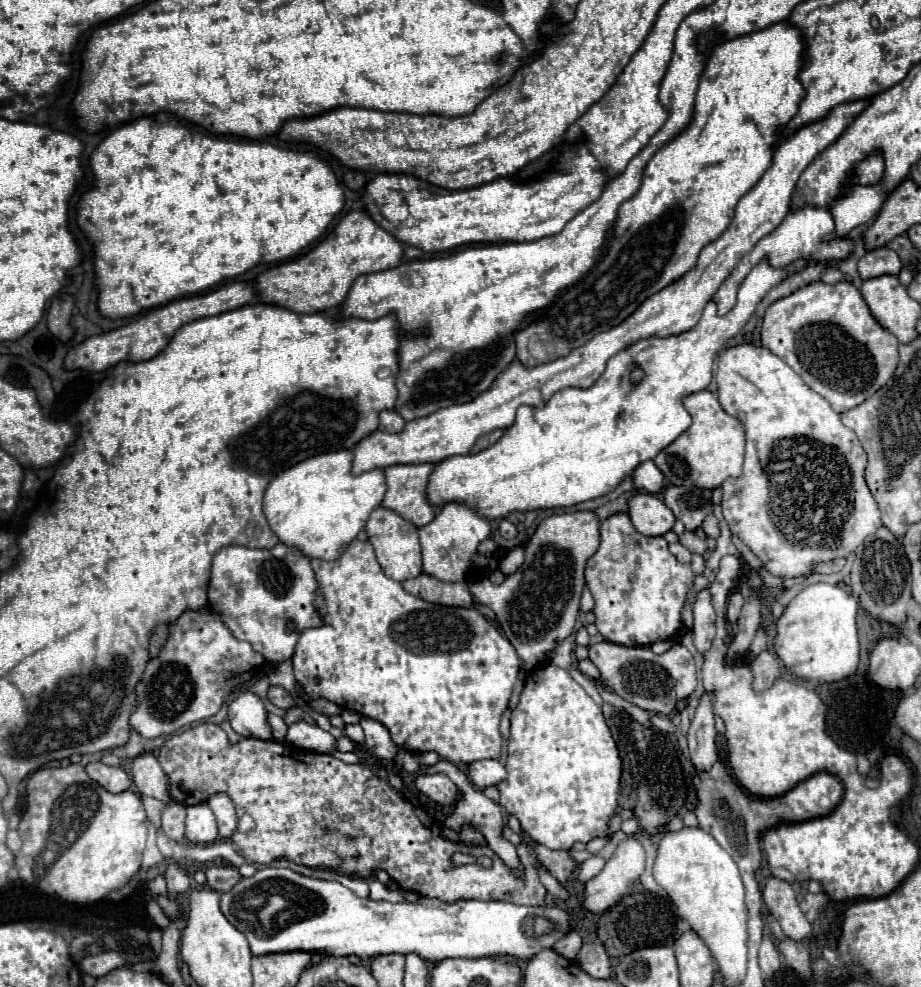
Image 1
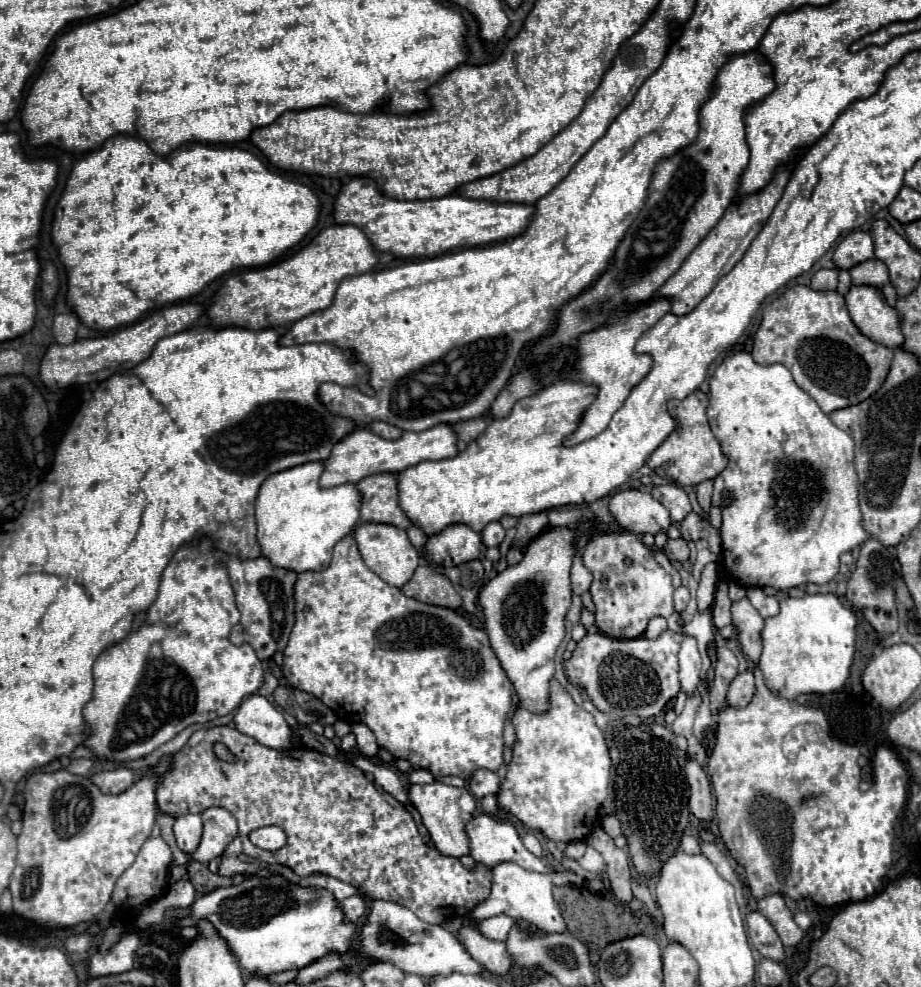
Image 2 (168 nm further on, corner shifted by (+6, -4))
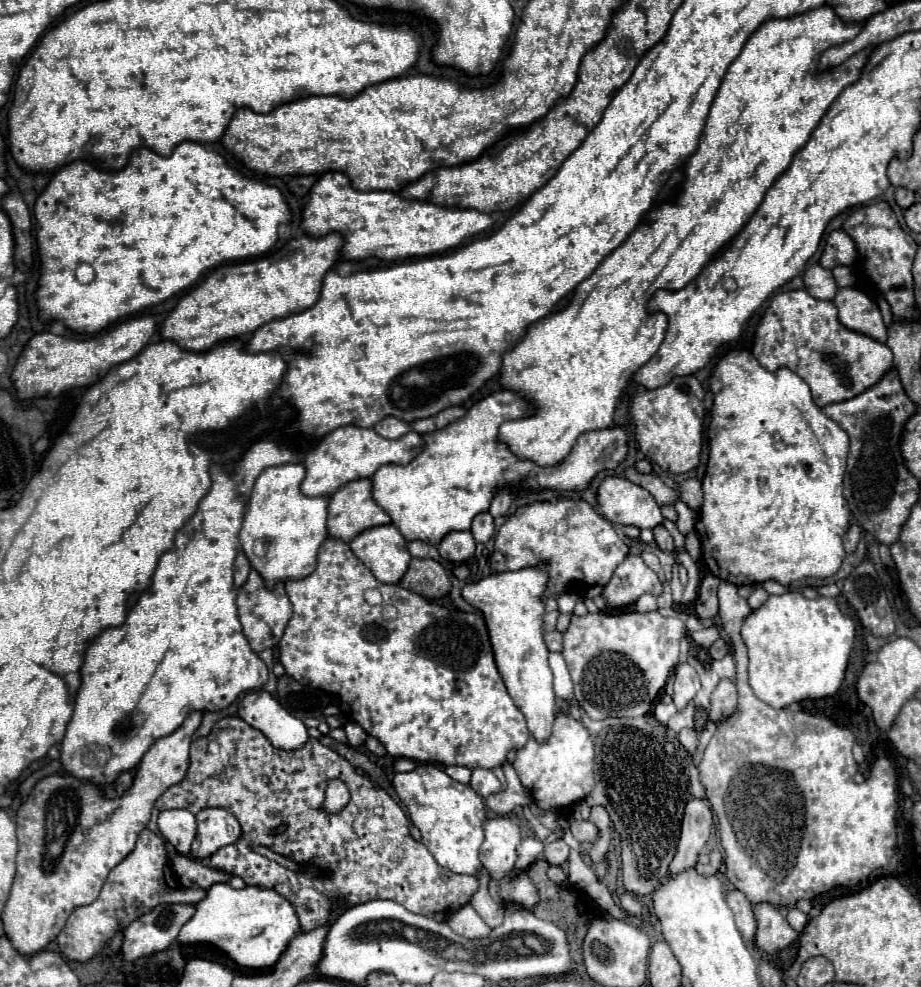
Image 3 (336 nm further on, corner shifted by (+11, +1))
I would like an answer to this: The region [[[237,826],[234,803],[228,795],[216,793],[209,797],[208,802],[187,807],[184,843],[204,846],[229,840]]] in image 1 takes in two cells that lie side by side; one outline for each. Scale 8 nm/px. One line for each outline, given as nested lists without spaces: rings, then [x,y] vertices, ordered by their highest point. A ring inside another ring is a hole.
[[[224,793],[209,797],[207,804],[212,809],[217,823],[217,840],[229,840],[238,826],[238,816],[232,800]]]
[[[207,802],[188,806],[185,817],[184,843],[204,846],[217,842],[217,836],[216,818]]]

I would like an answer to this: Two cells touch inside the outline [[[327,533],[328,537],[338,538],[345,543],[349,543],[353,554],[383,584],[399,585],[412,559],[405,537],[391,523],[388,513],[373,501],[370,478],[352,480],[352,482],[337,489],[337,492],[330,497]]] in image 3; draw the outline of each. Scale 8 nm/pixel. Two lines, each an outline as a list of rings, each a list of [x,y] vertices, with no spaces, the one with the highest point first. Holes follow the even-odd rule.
[[[370,478],[352,480],[352,482],[344,484],[329,499],[327,516],[328,537],[338,538],[345,543],[350,543],[355,536],[358,536],[364,530],[390,523],[391,518],[388,513],[373,501]]]
[[[392,523],[364,530],[349,546],[383,584],[399,585],[412,559],[405,537]]]

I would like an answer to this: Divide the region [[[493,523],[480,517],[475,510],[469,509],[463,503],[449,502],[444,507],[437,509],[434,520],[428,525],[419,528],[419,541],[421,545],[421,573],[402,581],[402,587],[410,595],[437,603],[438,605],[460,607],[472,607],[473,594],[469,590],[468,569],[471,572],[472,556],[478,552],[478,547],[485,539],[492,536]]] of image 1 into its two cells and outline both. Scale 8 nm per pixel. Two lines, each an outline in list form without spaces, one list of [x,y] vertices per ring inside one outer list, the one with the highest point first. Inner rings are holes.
[[[449,502],[437,509],[434,520],[428,525],[419,528],[419,541],[421,545],[421,571],[428,576],[436,577],[445,582],[468,581],[468,569],[471,572],[472,556],[478,552],[478,547],[485,539],[492,536],[493,523],[480,517],[475,510],[469,509],[463,503]]]
[[[421,572],[418,577],[406,579],[401,584],[403,589],[410,595],[430,603],[457,609],[472,607],[475,604],[473,594],[469,590],[468,581],[445,582]]]

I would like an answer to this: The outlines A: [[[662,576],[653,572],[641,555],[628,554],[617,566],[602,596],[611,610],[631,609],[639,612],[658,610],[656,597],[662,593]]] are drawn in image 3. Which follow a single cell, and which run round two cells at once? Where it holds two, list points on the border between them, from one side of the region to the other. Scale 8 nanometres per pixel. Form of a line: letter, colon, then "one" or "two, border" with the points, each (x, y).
A: two, border (655, 597), (652, 593), (646, 591), (634, 602), (633, 607)

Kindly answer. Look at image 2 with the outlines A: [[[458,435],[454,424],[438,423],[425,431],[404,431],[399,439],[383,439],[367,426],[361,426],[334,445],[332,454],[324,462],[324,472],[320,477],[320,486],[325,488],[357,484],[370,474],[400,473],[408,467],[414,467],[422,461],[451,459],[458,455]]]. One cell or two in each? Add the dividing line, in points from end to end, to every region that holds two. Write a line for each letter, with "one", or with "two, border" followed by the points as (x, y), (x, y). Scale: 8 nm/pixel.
A: one

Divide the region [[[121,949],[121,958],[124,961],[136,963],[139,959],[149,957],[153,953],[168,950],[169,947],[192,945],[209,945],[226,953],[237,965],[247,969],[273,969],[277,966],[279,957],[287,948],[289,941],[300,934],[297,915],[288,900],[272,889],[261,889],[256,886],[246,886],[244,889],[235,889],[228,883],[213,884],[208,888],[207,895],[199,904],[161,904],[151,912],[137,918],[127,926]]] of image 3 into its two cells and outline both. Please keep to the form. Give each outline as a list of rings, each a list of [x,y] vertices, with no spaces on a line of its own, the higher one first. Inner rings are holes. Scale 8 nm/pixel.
[[[228,883],[213,884],[208,888],[207,895],[196,905],[196,912],[179,931],[176,939],[177,946],[209,945],[226,953],[237,965],[247,969],[273,969],[277,966],[279,957],[287,948],[289,941],[300,934],[297,915],[288,900],[272,889],[261,889],[256,886],[246,886],[244,889],[235,889]]]
[[[161,904],[157,905],[151,912],[137,918],[127,926],[124,934],[123,945],[121,949],[121,958],[124,961],[136,963],[139,959],[149,957],[153,953],[168,950],[169,947],[175,946],[176,939],[181,928],[193,914],[196,912],[194,904]]]

